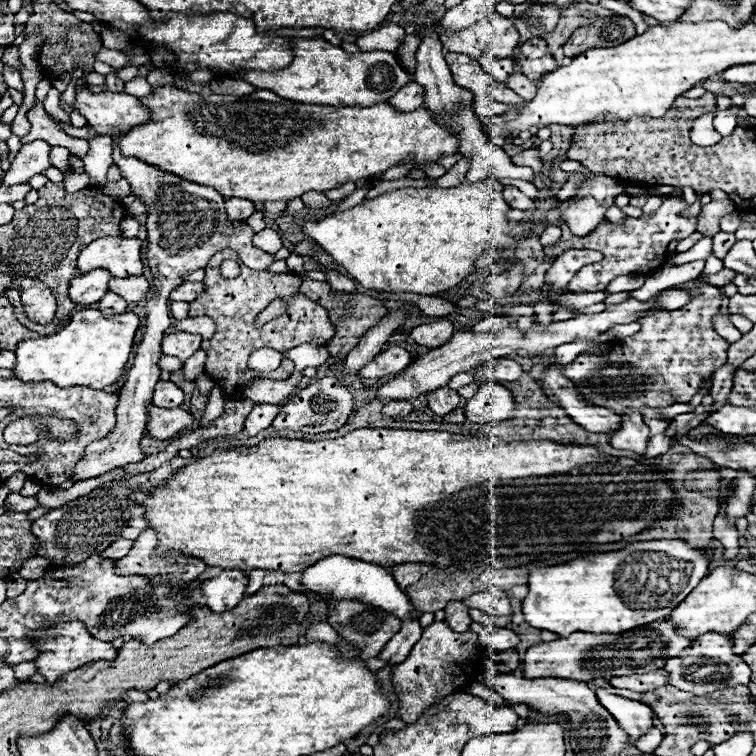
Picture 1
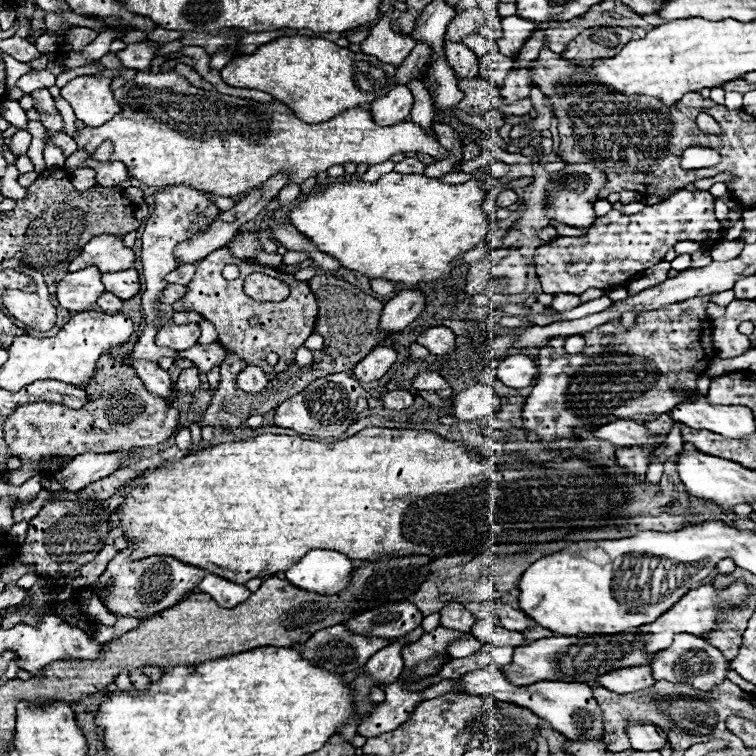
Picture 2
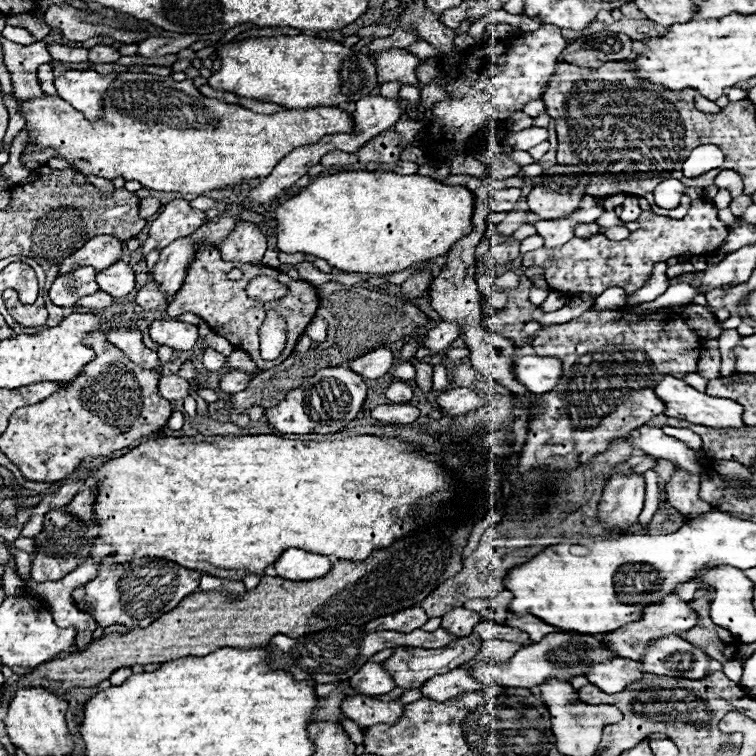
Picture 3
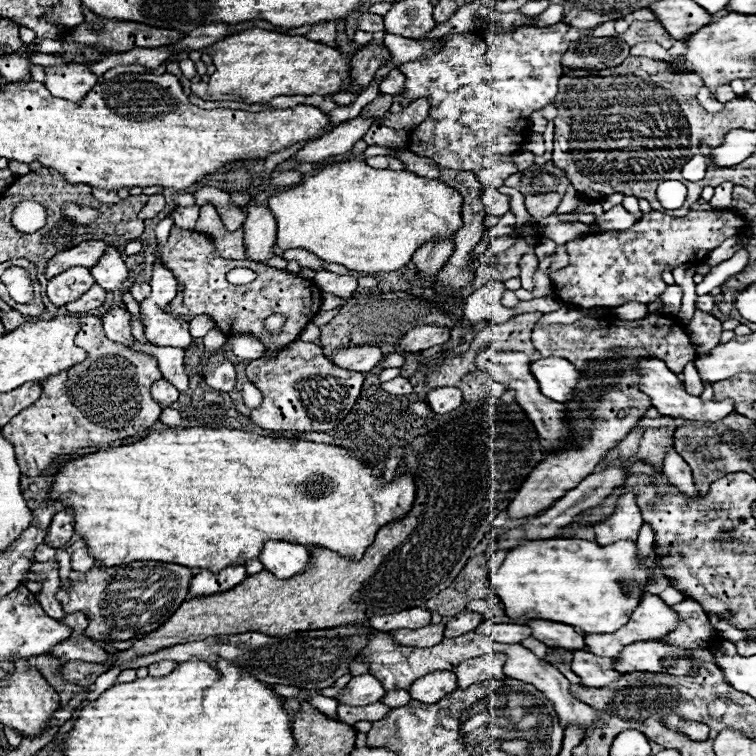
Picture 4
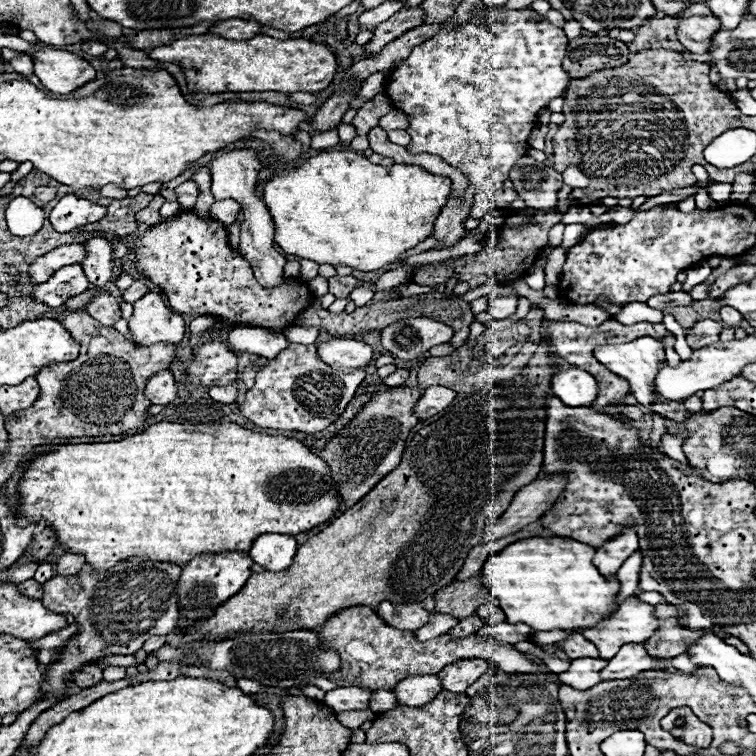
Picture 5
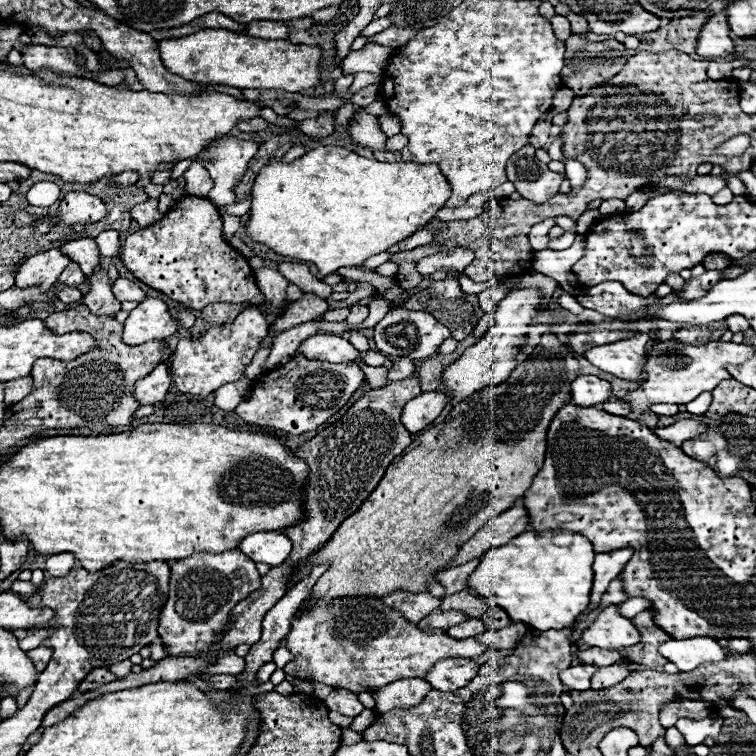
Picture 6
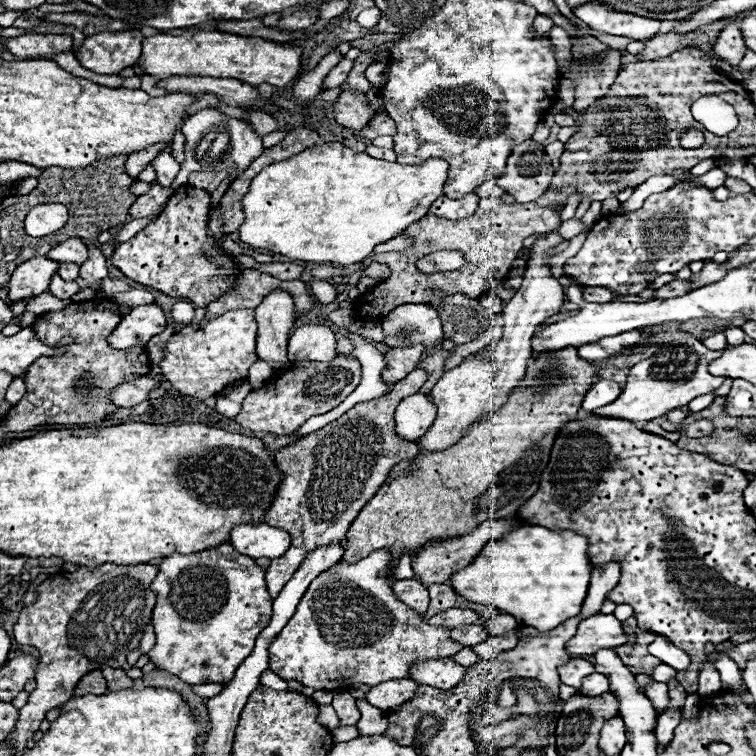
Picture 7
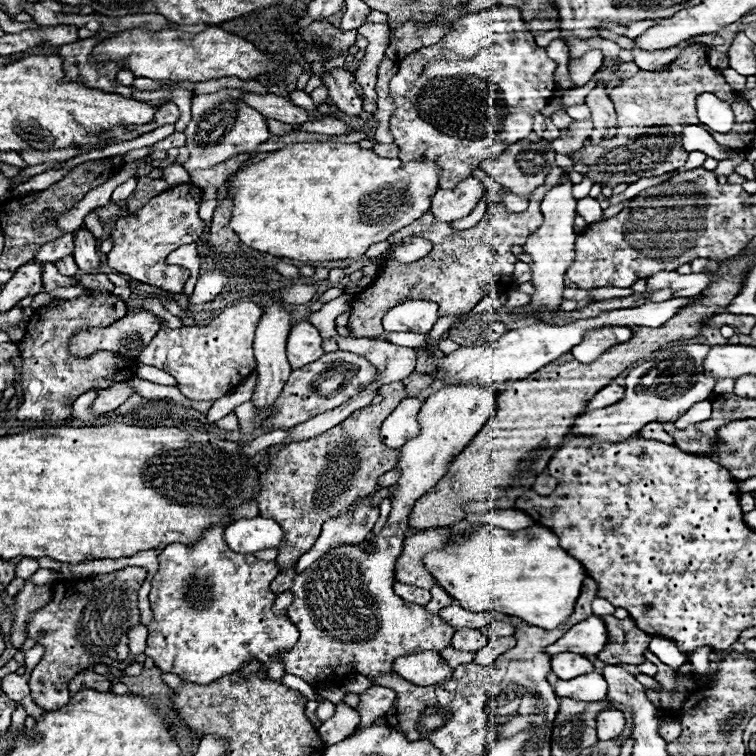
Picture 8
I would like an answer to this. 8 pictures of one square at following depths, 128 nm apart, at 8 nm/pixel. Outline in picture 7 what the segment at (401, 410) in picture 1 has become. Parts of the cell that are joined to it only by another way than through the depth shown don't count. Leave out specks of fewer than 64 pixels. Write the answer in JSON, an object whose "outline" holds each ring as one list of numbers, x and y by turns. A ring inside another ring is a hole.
{"outline":[[414,344,410,348,386,350,386,368,382,370,384,382,396,384,406,374,410,374,416,368,416,364,420,362,420,354,422,354,422,348,418,344]]}

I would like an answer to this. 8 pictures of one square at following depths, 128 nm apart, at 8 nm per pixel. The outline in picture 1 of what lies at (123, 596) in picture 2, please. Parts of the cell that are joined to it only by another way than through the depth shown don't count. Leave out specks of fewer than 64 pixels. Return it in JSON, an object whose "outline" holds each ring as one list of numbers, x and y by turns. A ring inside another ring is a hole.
{"outline":[[148,528,144,530,132,550,128,552,128,556,124,556,122,560,118,560,116,572,128,576,128,574,142,574,142,576,166,576,170,582,190,582,196,580,206,564,198,558,186,556,182,552,176,550,168,550,162,554,156,554,156,530]]}

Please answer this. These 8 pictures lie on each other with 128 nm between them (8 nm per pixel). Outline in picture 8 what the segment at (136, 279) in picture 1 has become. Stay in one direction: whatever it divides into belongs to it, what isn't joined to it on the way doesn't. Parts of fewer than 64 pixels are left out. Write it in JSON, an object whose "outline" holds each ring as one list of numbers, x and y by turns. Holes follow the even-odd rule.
{"outline":[[64,234,62,238,56,238,48,244,44,244,40,248,40,252,34,256,34,260,46,264,46,262,56,262,56,260,62,260,64,256,72,256,74,252,74,236,72,234]]}

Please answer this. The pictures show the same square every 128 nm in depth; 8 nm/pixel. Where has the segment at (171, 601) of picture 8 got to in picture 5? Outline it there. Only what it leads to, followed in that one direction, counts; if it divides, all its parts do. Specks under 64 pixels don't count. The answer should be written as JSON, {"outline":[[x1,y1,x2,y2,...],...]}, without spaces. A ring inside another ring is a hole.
{"outline":[[226,552,220,556,210,554,210,556,200,556,188,562,182,568,182,576,178,584,178,596,180,596,180,622,178,624,180,628,186,624,192,624,194,620,206,618,210,610,214,610,216,606,226,602,230,596,240,592,252,574,250,566,252,566,252,558,250,554,244,554,244,552]]}

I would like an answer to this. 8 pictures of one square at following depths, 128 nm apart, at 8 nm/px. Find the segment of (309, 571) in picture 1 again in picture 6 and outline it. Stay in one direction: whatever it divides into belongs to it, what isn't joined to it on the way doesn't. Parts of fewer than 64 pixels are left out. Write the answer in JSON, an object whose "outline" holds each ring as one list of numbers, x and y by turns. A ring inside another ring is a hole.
{"outline":[[254,532,242,540,240,550,254,562,280,566,290,556,292,542,280,532],[336,688,328,694,328,698,324,700,324,704,330,708,330,710,336,710,344,716,358,716,362,710,364,710,364,704,358,700,358,696,354,692,348,692,348,690,342,690,342,688]]}

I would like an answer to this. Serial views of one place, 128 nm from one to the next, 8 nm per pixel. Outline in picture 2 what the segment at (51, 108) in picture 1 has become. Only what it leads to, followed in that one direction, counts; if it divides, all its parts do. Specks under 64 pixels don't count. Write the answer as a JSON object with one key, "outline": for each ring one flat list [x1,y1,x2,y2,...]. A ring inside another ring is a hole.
{"outline":[[49,70,34,71,20,77,16,86,24,93,29,94,37,88,49,88,55,85,56,76]]}

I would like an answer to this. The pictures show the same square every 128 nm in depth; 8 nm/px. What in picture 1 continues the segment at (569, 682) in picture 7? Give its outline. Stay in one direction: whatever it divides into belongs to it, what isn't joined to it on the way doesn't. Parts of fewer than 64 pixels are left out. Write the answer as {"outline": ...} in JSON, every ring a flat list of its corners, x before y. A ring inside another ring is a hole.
{"outline":[[652,670,648,674,632,674,632,676,616,676,610,680,610,684,614,688,626,688,626,690,634,690,634,692,652,692,656,688,662,688,664,684,670,684,670,676,668,672,660,670]]}

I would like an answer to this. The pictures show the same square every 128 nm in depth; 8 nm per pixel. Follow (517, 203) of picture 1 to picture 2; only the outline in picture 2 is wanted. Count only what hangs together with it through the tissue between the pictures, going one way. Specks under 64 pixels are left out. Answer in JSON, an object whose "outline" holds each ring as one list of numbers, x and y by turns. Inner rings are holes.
{"outline":[[504,190,504,192,500,192,498,194,498,200,496,200,496,204,500,206,500,208,510,208,510,206,514,206,518,202,518,192,514,192,514,190]]}

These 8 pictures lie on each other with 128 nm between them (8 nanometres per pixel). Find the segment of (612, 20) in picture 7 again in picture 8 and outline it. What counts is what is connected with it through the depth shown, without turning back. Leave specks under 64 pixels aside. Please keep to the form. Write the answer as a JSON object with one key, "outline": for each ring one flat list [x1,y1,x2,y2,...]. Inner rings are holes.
{"outline":[[636,20,636,22,624,22,624,36,628,38,636,38,636,36,642,36,648,28,652,28,652,24,658,24,658,20]]}

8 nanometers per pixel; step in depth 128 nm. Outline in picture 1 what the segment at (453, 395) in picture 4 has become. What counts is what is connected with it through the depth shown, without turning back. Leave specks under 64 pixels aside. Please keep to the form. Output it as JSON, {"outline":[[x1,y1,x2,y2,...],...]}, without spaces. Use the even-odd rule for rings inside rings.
{"outline":[[498,382,480,384,480,390,464,406,466,418,474,424,510,420,514,410,516,406,514,406,512,392]]}

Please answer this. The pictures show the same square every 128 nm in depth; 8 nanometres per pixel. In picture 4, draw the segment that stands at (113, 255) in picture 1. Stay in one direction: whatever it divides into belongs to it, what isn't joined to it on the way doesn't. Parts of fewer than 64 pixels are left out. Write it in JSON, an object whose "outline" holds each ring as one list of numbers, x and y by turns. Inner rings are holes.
{"outline":[[88,240,88,242,80,242,78,246,70,248,66,252,56,254,52,260,48,260,46,278,52,278,52,276,64,272,64,268,72,268,72,266,92,268,104,256,106,248,108,248,108,242,104,242,104,240]]}

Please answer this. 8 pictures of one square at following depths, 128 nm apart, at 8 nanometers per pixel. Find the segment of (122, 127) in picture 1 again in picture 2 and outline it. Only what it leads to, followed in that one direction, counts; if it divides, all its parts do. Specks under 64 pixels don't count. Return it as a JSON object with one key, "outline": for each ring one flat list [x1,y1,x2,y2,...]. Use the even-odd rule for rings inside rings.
{"outline":[[78,76,62,88,62,98,70,102,76,118,86,126,100,126,120,112,110,82,110,78,98,80,92,76]]}

